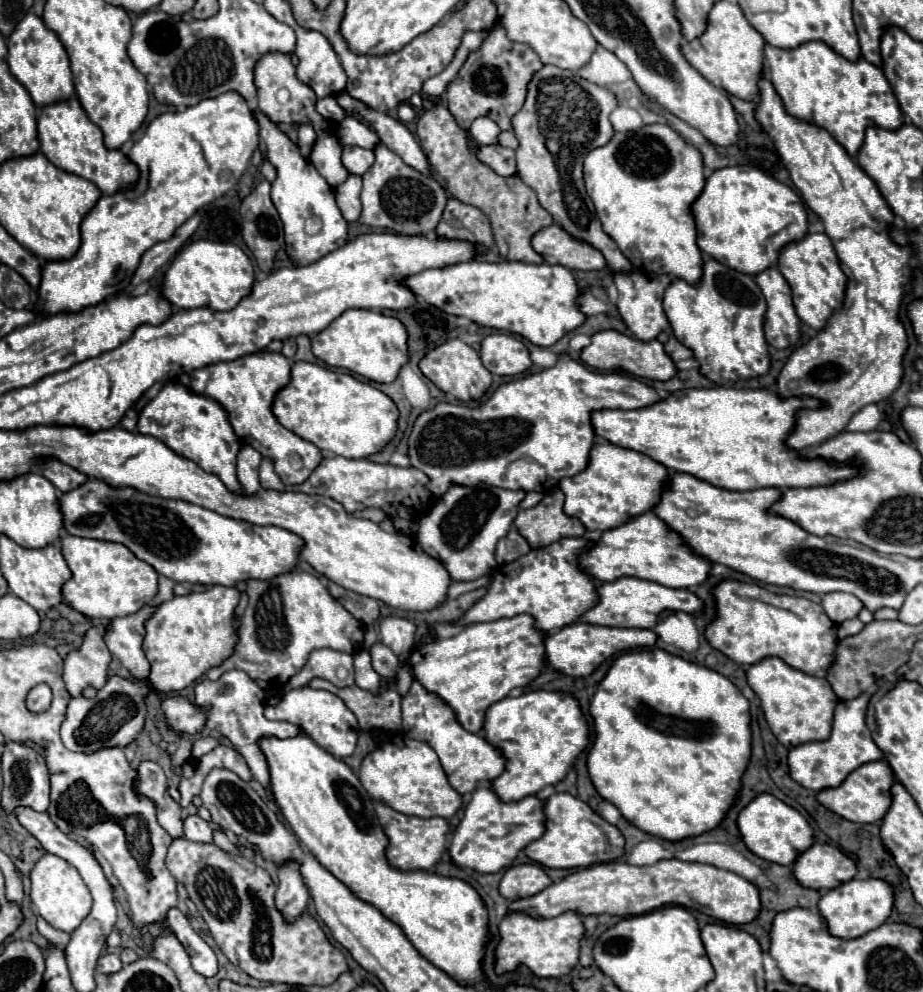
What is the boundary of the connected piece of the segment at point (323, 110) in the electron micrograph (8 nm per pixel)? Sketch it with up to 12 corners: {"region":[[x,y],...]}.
{"region":[[333,96],[317,100],[317,112],[327,120],[347,116]]}

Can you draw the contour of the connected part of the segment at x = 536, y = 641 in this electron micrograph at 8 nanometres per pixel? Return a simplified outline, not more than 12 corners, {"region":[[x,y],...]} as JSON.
{"region":[[529,614],[415,646],[411,674],[469,732],[545,668]]}

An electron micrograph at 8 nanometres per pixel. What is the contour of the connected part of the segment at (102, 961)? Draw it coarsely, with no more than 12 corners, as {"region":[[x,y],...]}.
{"region":[[105,954],[97,962],[97,972],[113,974],[121,970],[115,954]]}

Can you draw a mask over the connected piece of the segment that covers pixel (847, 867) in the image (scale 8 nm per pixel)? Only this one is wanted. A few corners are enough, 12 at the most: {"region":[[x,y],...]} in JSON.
{"region":[[813,844],[795,860],[805,888],[831,890],[855,878],[857,862]]}

